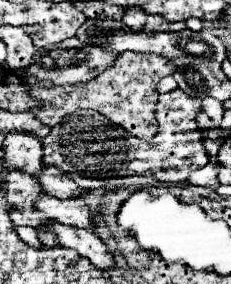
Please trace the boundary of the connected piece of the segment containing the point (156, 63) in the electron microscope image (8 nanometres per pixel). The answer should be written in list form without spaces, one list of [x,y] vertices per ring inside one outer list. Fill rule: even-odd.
[[[124,51],[118,55],[112,67],[108,67],[104,73],[98,77],[80,83],[80,85],[62,85],[62,87],[38,87],[38,85],[28,85],[30,97],[40,101],[40,107],[32,109],[34,117],[38,117],[44,125],[54,127],[62,121],[62,117],[82,111],[82,109],[94,109],[108,117],[112,123],[124,127],[130,135],[150,141],[158,133],[158,121],[156,121],[156,103],[158,103],[158,81],[162,77],[172,75],[174,65],[166,61],[166,57],[158,55],[142,55],[142,53],[132,53]]]

